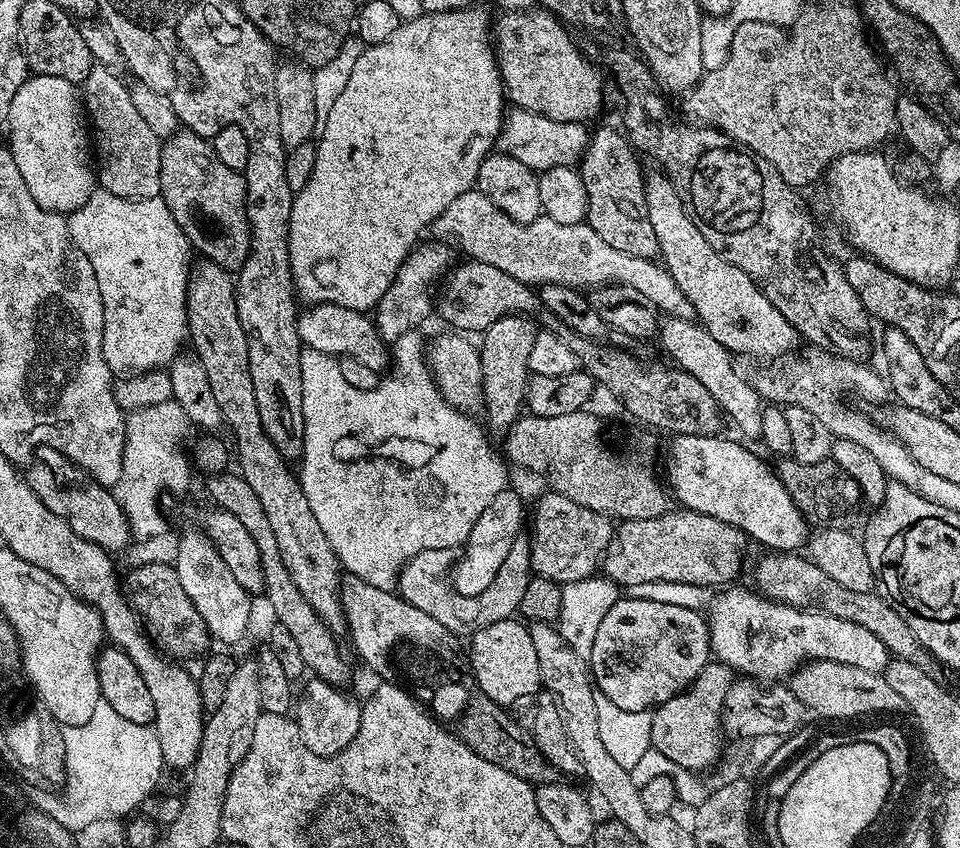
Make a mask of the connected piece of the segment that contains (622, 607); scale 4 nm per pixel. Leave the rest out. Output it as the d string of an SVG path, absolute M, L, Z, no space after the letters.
M621 598L598 626L590 675L599 695L627 712L646 712L683 692L712 656L707 619L699 611L669 603Z

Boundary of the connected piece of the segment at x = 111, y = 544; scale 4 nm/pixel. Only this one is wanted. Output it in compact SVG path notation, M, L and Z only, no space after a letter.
M35 464L26 472L29 486L50 510L54 510L54 514L58 514L58 518L66 521L70 530L74 530L74 534L86 538L86 542L97 544L109 554L117 554L116 552L122 551L128 543L133 543L132 528L128 524L124 507L109 489L90 482L85 488L67 488L66 485L60 484L59 478L46 465Z

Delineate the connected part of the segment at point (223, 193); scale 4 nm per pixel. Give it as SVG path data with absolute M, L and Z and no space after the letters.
M187 130L177 131L175 136L163 141L160 157L162 186L159 199L164 201L170 214L174 214L174 222L178 222L182 234L186 234L189 245L199 255L201 252L204 260L213 260L229 272L239 273L252 249L252 235L248 225L248 188L244 184L243 175L230 169L218 158L218 154L205 137Z

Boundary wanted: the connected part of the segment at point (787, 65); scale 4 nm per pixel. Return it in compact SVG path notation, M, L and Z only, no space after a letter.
M828 4L821 12L812 12L809 16L808 13L801 15L800 19L789 28L779 28L776 24L767 24L766 22L746 22L745 24L735 25L731 30L733 32L732 41L728 44L728 57L713 72L712 69L705 71L695 89L687 93L685 100L688 101L684 104L684 112L696 119L693 121L710 128L717 128L718 131L723 132L731 140L736 140L744 145L749 152L766 158L766 162L770 162L770 166L774 166L774 170L778 170L780 177L792 188L804 190L807 184L814 183L819 176L821 179L834 160L842 158L846 154L875 149L891 132L895 133L897 131L897 85L894 83L893 77L886 71L885 65L882 63L881 57L866 31L864 17L859 7L852 5L851 8L848 4Z

